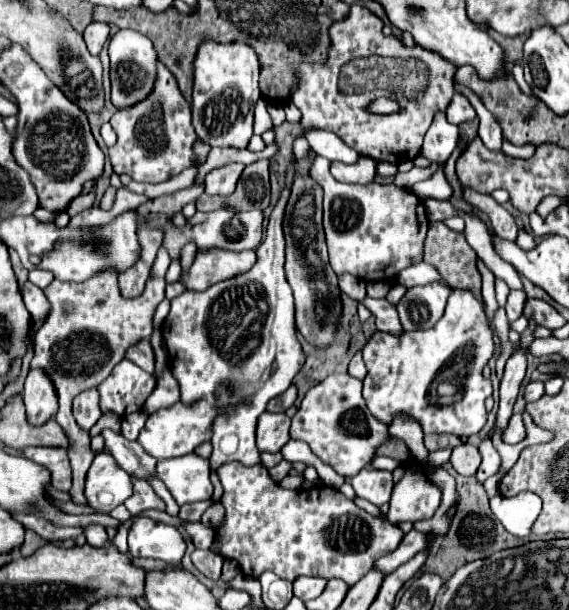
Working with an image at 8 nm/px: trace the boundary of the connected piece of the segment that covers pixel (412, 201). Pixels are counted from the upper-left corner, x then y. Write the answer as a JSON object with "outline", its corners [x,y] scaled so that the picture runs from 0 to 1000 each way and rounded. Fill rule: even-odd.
{"outline":[[[569,257],[552,261],[545,287],[569,313],[569,382],[591,451],[615,448],[640,461],[689,461],[707,441],[742,428],[752,356],[724,313],[696,303],[598,300],[580,287],[580,264]]]}

